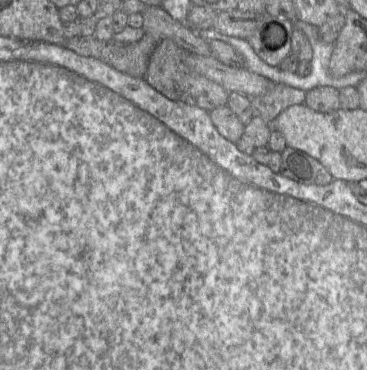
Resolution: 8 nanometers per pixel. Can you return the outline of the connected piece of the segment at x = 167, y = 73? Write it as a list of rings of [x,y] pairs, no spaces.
[[[171,39],[159,41],[149,59],[145,75],[148,84],[169,100],[194,105],[207,112],[225,106],[229,92],[218,83],[191,71],[183,63],[183,52],[186,51]]]

